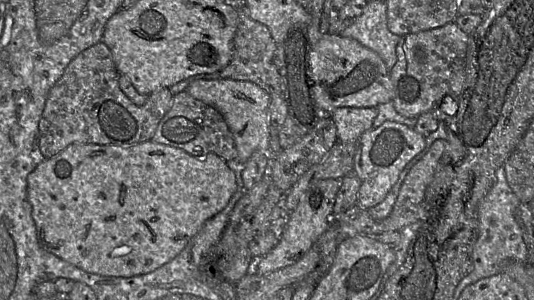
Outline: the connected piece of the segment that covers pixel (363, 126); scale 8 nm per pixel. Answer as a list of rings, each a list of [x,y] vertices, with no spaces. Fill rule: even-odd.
[[[340,107],[331,118],[337,128],[337,138],[341,142],[357,142],[368,130],[378,115],[378,107]]]

